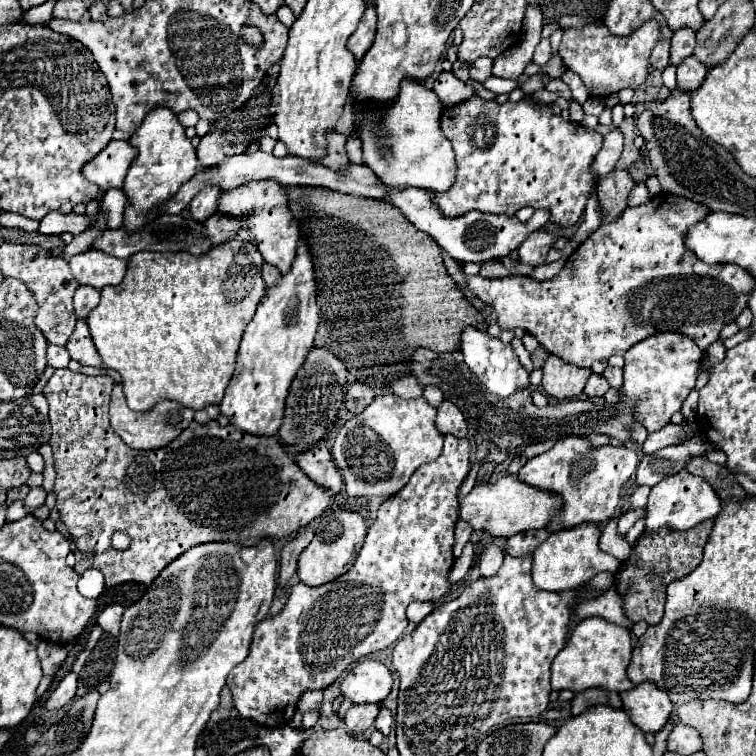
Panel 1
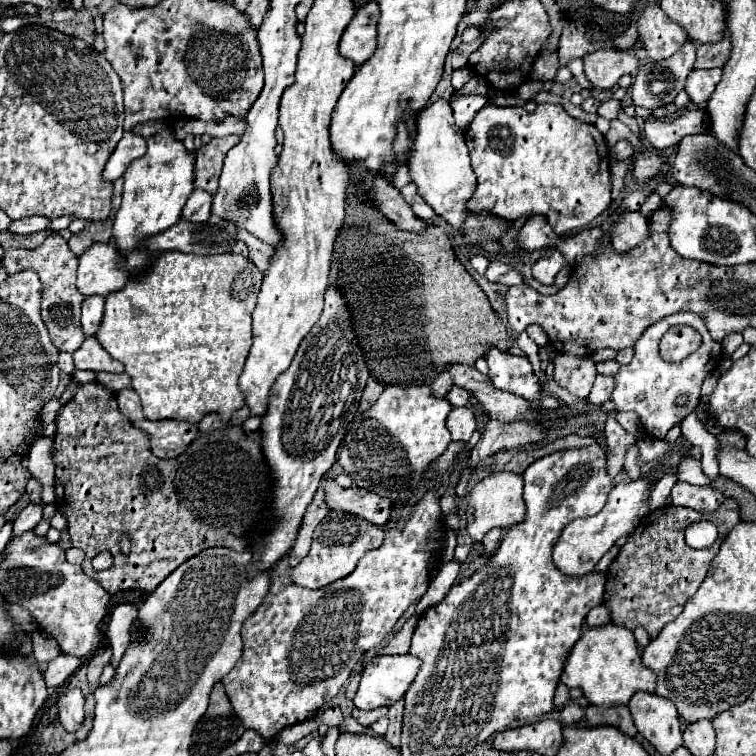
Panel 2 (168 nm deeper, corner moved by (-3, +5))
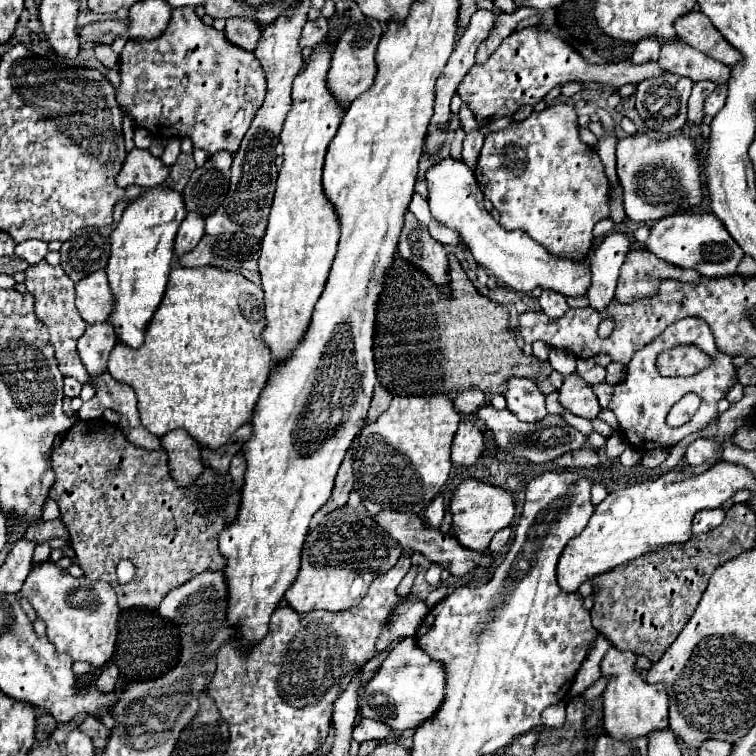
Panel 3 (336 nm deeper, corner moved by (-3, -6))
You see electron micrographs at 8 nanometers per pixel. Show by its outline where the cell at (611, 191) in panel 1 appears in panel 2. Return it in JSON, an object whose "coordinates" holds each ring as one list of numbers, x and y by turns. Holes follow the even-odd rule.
{"coordinates":[[639,211,619,215,617,223,607,223,605,229,611,233,611,245,617,253,631,251,635,245,643,243,649,237,649,223]]}

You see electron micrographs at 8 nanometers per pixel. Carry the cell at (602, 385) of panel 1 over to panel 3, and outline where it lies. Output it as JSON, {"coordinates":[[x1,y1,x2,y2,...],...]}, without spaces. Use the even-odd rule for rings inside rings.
{"coordinates":[[601,382,601,384,595,384,595,386,593,386,593,392,597,394,601,408,607,408,607,404,609,404,609,400,611,400,611,394,613,394,613,386,607,384,607,382]]}

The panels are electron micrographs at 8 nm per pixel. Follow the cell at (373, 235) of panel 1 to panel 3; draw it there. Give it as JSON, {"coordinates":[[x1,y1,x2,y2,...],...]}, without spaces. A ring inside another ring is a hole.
{"coordinates":[[453,254,449,256,447,278,451,296,445,296,431,284,425,272,415,270,413,264,395,256,377,302,375,368,379,384,393,396,453,396,471,388,485,394,503,394,505,382,511,376,523,376,535,382,547,380,549,362,523,354,509,328,507,308,481,296]]}

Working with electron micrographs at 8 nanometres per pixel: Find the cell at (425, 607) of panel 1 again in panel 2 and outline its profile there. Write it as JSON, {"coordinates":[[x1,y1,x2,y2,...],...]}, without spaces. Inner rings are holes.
{"coordinates":[[449,561,449,563,445,563,441,567,439,575,431,581,427,593,417,601,417,615,421,615,429,605,435,605,435,603,439,603,445,597,445,593,451,589,459,569,461,569,461,565,457,561]]}

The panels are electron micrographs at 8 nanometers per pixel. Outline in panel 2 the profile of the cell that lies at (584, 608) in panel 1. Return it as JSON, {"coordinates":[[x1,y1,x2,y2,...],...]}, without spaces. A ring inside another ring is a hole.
{"coordinates":[[605,605,593,607,593,609,589,611,589,615,587,615,587,625,589,625,589,627,599,627,599,625,605,625,605,623,609,623,609,621,611,621,611,619,609,619,609,611,607,611]]}

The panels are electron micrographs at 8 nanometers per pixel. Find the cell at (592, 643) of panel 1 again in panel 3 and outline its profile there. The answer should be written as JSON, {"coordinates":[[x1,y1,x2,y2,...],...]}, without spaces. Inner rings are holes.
{"coordinates":[[611,646,601,662,601,676,607,676,609,682,603,690,603,726,611,736,637,738,647,736,655,728,669,726,667,722,667,692,663,684,647,684,635,670,637,656,633,652,623,652]]}

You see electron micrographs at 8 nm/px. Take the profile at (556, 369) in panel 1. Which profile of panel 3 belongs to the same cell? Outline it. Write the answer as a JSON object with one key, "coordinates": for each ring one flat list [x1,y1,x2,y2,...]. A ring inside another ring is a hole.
{"coordinates":[[577,372,565,376,559,388,559,402,565,410,589,420,595,418,601,410,597,396,593,394,593,388,585,380,579,380]]}

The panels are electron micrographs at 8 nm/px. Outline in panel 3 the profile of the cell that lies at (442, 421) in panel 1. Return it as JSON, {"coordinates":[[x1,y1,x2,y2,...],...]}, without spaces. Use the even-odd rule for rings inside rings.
{"coordinates":[[461,422,451,446,451,460,459,466,471,466,483,452,483,436,471,422]]}

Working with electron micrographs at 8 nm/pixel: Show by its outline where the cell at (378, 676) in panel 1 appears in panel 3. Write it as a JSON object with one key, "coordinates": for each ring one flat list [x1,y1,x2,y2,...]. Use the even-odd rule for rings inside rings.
{"coordinates":[[415,638,401,640,381,664,377,676,365,686,359,700,359,714,363,718,375,718,391,726,393,730,415,730,423,720,431,718,433,712,443,702,445,694,445,672,439,662,433,662,425,652,415,644]]}

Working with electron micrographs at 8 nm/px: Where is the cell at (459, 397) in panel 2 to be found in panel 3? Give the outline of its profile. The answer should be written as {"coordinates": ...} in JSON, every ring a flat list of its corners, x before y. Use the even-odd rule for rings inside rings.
{"coordinates":[[485,404,483,408,477,408,473,414,477,420,481,420,495,436,495,444,501,452,519,458,519,460,527,460,533,464,545,464,549,460,555,460,559,456,563,456,565,452,571,450,579,450,585,442,585,436,581,432,577,432,575,428,571,428,561,416,545,416,541,422,523,422,519,418,515,418,515,414,511,414,509,410,497,410,491,404]]}

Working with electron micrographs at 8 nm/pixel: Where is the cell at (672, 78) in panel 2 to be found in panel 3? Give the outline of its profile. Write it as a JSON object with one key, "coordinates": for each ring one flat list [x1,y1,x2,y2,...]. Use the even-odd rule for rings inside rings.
{"coordinates":[[661,74,657,78,647,78,641,84,637,84,637,90,635,90,637,106,635,108,639,116,649,124,651,130,671,134,687,122,687,100,691,94,691,86,693,86,691,78,675,76,675,74]]}

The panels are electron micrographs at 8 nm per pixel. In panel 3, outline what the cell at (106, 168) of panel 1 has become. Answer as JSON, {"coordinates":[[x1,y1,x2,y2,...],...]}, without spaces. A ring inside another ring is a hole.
{"coordinates":[[133,148,131,152,127,152,125,164,115,182,119,188,127,188,129,184,149,188,165,182,167,176,169,176,169,166,165,166,161,158,155,158,149,150]]}

